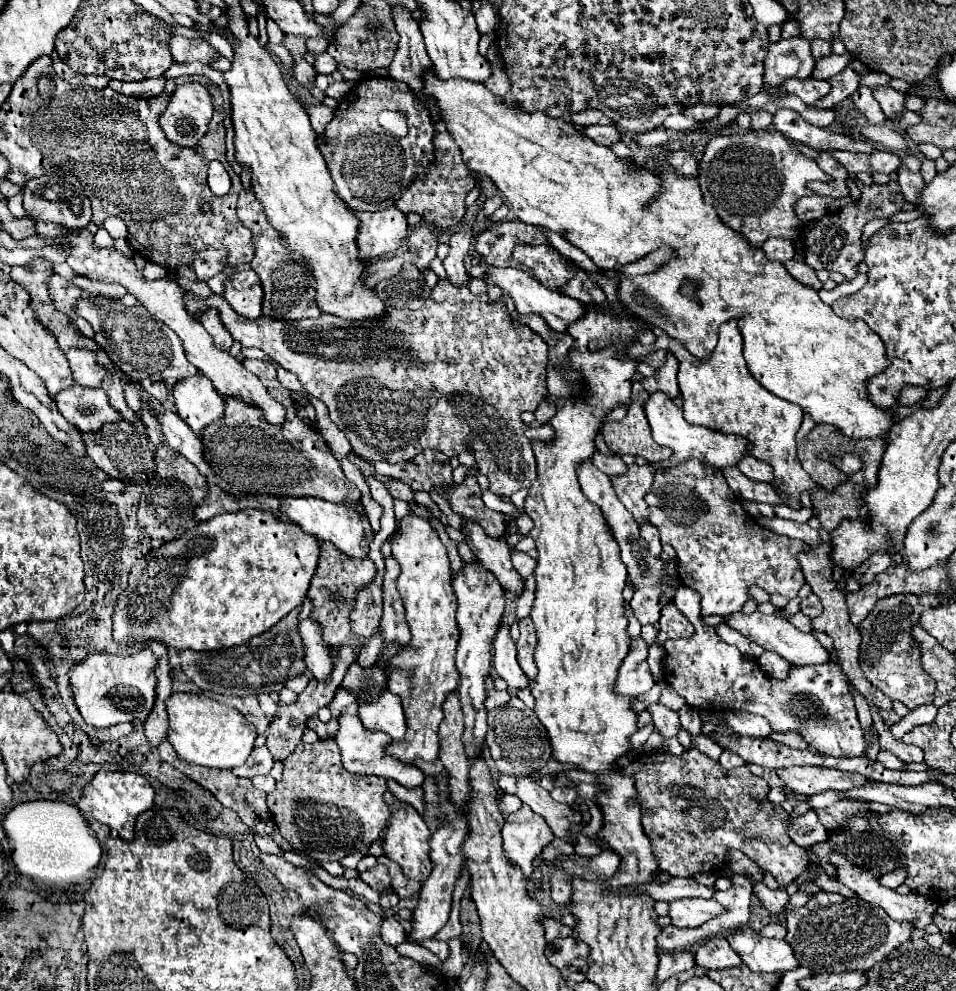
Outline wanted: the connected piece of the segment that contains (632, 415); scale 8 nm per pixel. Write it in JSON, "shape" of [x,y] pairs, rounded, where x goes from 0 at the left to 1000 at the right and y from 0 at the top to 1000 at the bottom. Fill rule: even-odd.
{"shape":[[[661,386],[661,407],[657,411],[657,419],[651,425],[632,427],[630,439],[636,453],[644,459],[663,459],[674,461],[680,467],[690,467],[703,459],[701,453],[690,453],[682,445],[680,429],[674,421],[674,405],[678,397],[674,395],[672,386]]]}

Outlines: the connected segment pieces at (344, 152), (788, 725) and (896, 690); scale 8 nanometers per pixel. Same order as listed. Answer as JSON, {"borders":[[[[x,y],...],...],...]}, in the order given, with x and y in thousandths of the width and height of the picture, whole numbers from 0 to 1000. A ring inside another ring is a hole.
{"borders":[[[[379,78],[356,102],[349,120],[341,130],[343,142],[333,140],[335,152],[345,171],[349,191],[356,201],[370,213],[393,213],[412,207],[414,199],[427,191],[431,179],[452,162],[452,138],[454,126],[450,114],[439,108],[439,102],[431,96],[429,88],[410,78]],[[402,110],[423,112],[427,116],[427,136],[421,140],[408,138],[393,122]]],[[[711,590],[705,600],[705,610],[713,617],[713,621],[724,627],[726,641],[720,645],[699,645],[697,647],[697,665],[695,665],[695,685],[705,697],[718,705],[720,711],[734,715],[734,717],[782,717],[797,721],[805,728],[808,736],[814,740],[820,738],[835,738],[856,760],[870,762],[870,764],[902,764],[906,758],[904,738],[900,734],[893,703],[885,689],[881,675],[874,669],[860,669],[860,671],[845,671],[845,673],[828,673],[824,687],[812,687],[803,679],[795,675],[789,665],[778,665],[778,661],[768,653],[757,649],[745,633],[734,629],[732,623],[732,604],[726,594]]],[[[981,598],[969,600],[933,600],[916,608],[914,617],[902,627],[900,639],[900,673],[906,685],[933,707],[944,707],[950,715],[971,711],[977,705],[979,687],[964,675],[962,653],[954,645],[954,633],[962,629],[962,619],[983,610]]]]}

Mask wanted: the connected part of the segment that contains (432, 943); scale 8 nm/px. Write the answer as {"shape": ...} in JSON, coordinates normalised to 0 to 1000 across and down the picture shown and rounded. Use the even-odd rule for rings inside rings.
{"shape":[[[453,947],[440,951],[439,954],[452,960],[462,971],[470,965],[470,955],[465,950]]]}

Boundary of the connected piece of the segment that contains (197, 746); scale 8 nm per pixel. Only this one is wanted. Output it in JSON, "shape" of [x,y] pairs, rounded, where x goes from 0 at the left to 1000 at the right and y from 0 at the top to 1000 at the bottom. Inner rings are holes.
{"shape":[[[180,699],[176,703],[176,728],[176,748],[197,770],[226,776],[245,776],[249,772],[255,772],[266,756],[268,734],[259,730],[249,715],[232,711],[215,701]]]}

